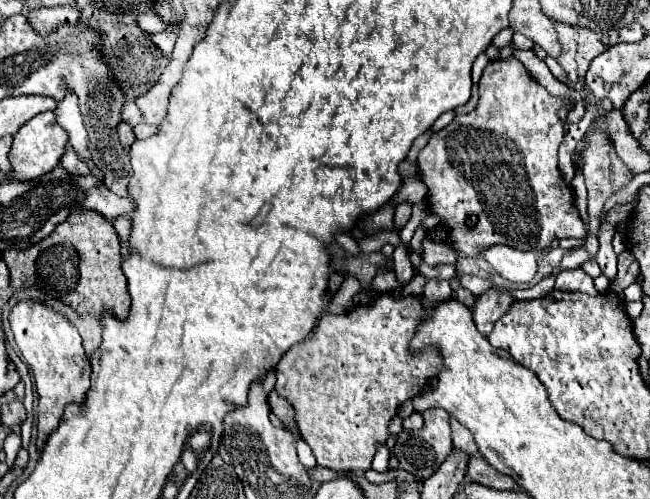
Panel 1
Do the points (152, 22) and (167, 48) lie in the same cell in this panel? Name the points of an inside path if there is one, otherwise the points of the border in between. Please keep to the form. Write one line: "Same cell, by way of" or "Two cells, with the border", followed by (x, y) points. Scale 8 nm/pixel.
Two cells, with the border (148, 33), (161, 33), (164, 32), (166, 29), (175, 30)

